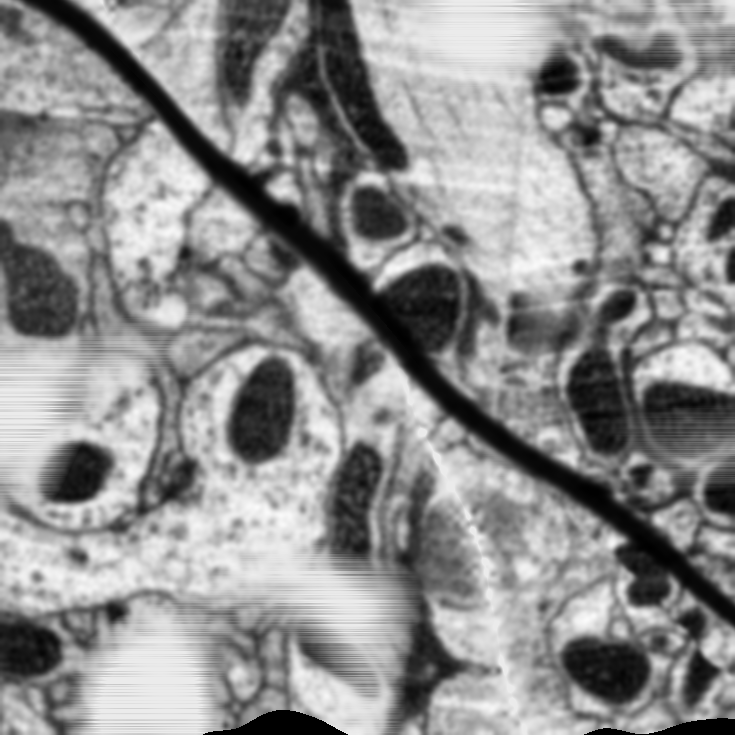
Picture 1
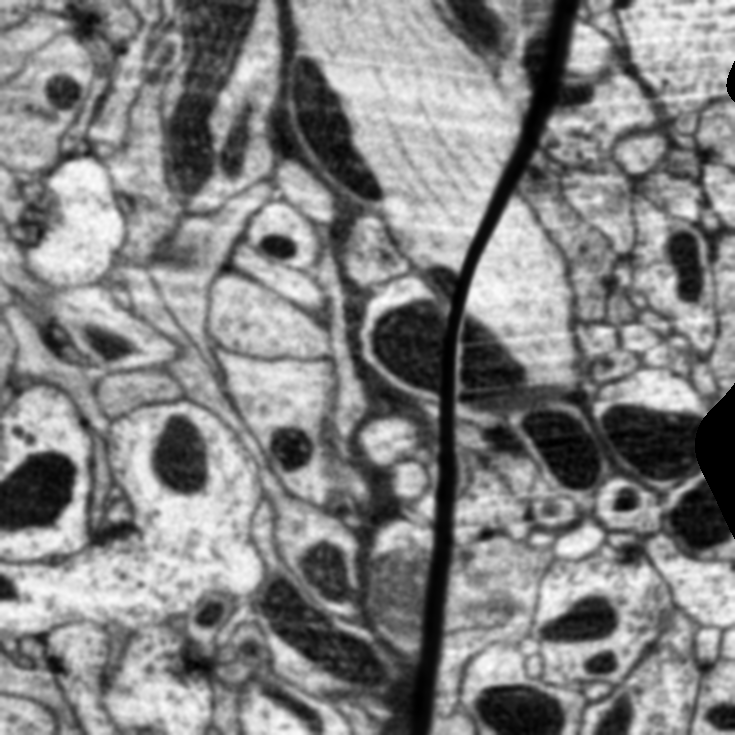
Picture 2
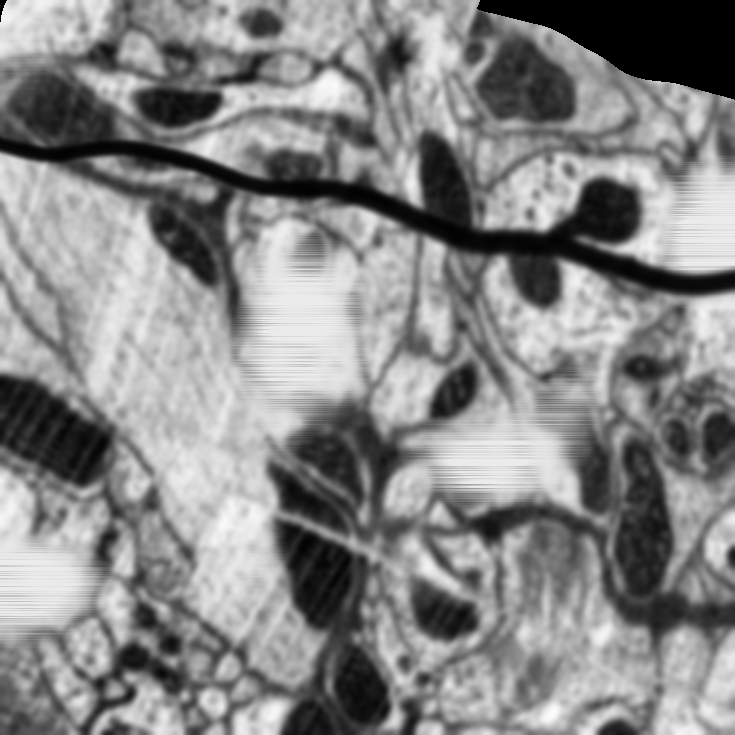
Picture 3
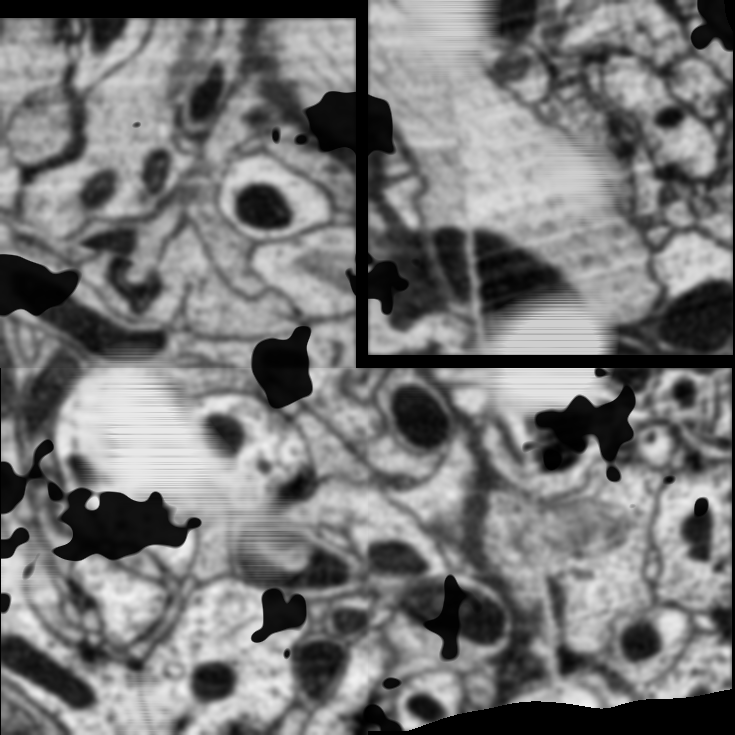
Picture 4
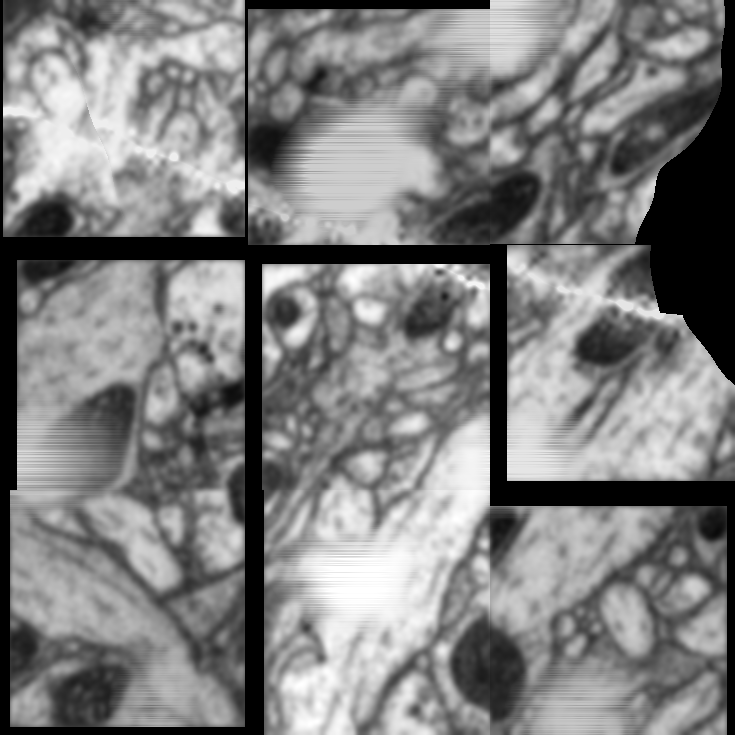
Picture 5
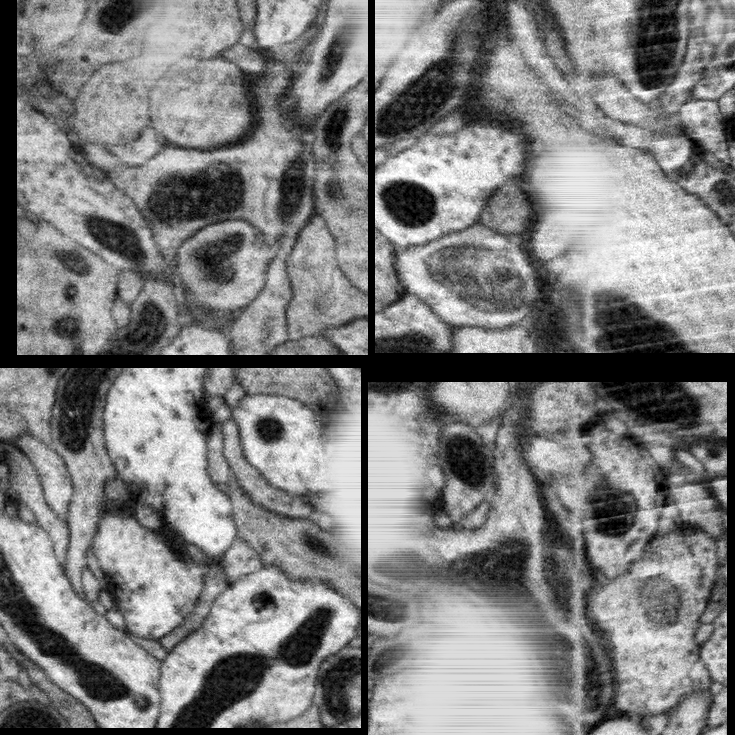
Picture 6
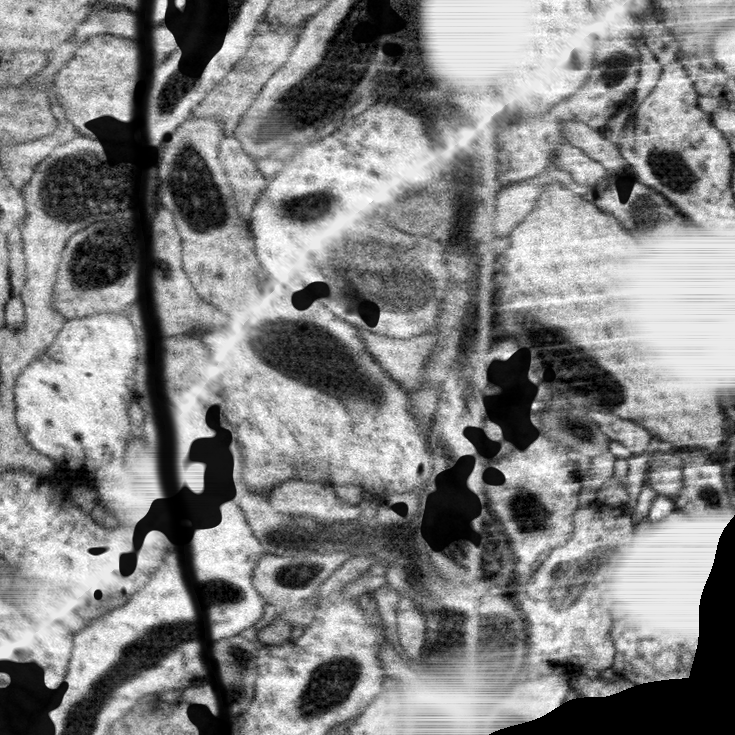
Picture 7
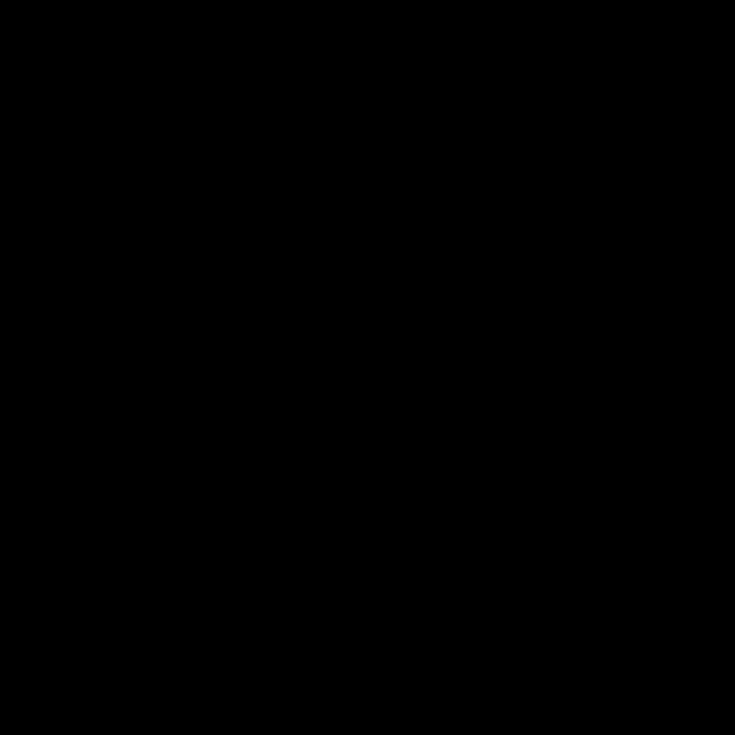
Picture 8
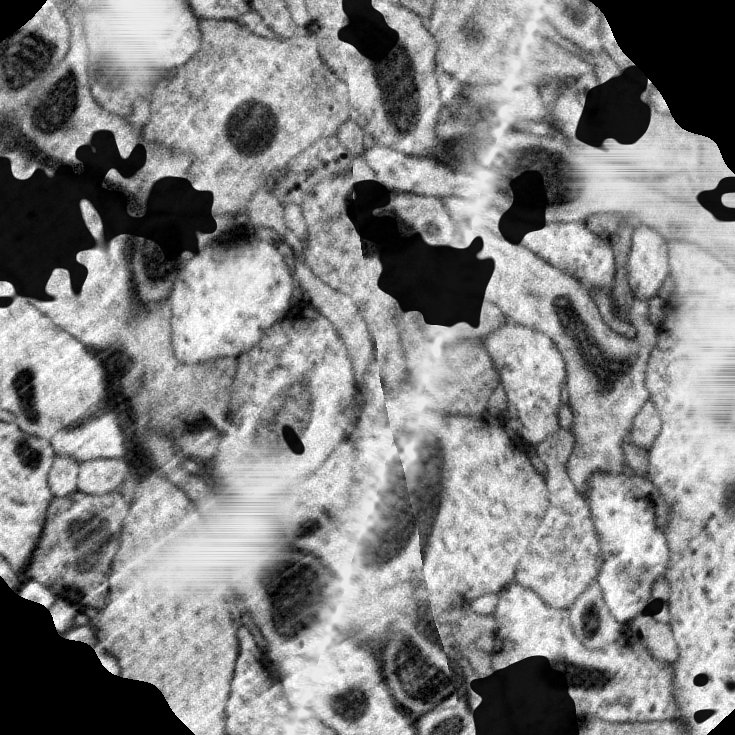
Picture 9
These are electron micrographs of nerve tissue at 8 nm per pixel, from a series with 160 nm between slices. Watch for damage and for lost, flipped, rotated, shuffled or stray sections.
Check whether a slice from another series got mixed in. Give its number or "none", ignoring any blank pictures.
5

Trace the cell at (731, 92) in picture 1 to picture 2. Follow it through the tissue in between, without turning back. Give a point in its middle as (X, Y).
(645, 151)

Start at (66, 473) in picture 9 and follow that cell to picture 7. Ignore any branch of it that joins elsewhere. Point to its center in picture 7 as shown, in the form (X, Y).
(578, 133)

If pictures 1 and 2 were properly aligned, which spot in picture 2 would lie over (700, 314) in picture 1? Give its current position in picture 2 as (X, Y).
(650, 349)

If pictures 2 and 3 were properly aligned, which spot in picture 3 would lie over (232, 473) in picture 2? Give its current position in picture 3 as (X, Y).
(525, 338)

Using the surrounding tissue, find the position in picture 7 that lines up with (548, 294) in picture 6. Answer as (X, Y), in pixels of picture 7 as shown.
(442, 293)

